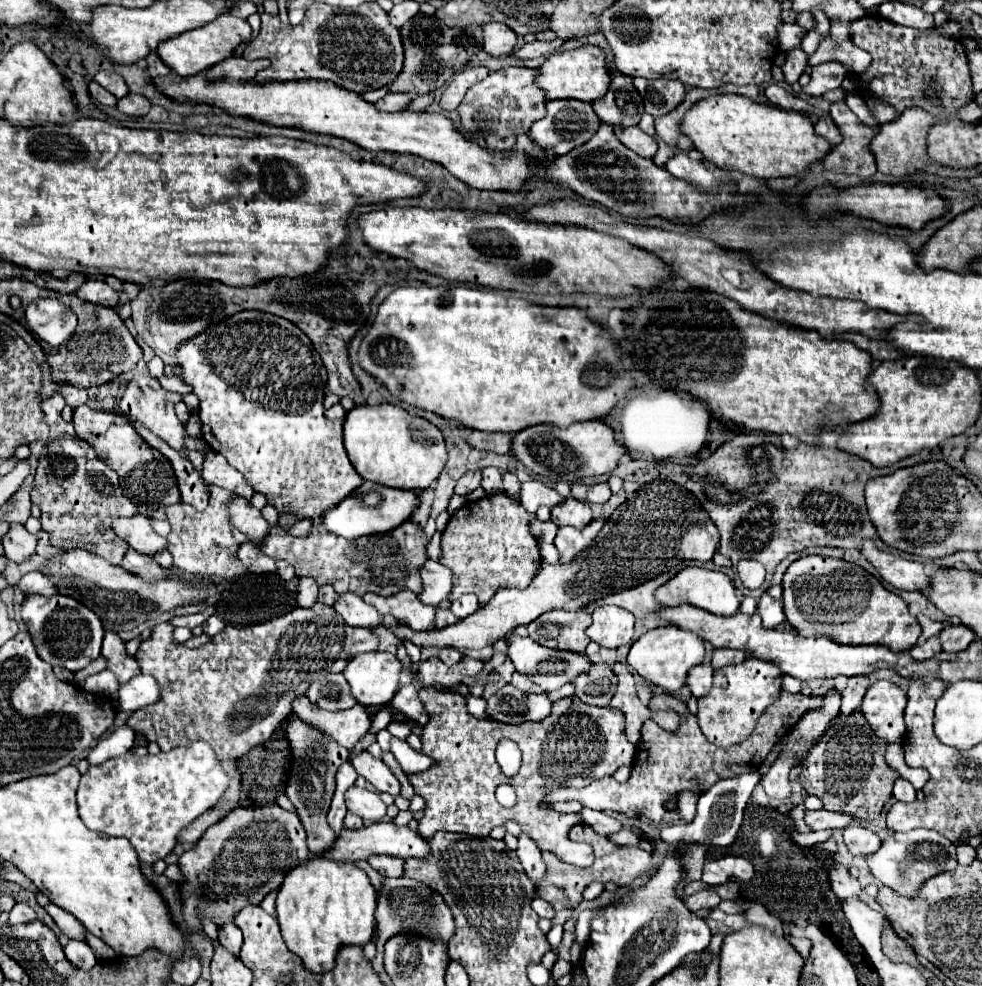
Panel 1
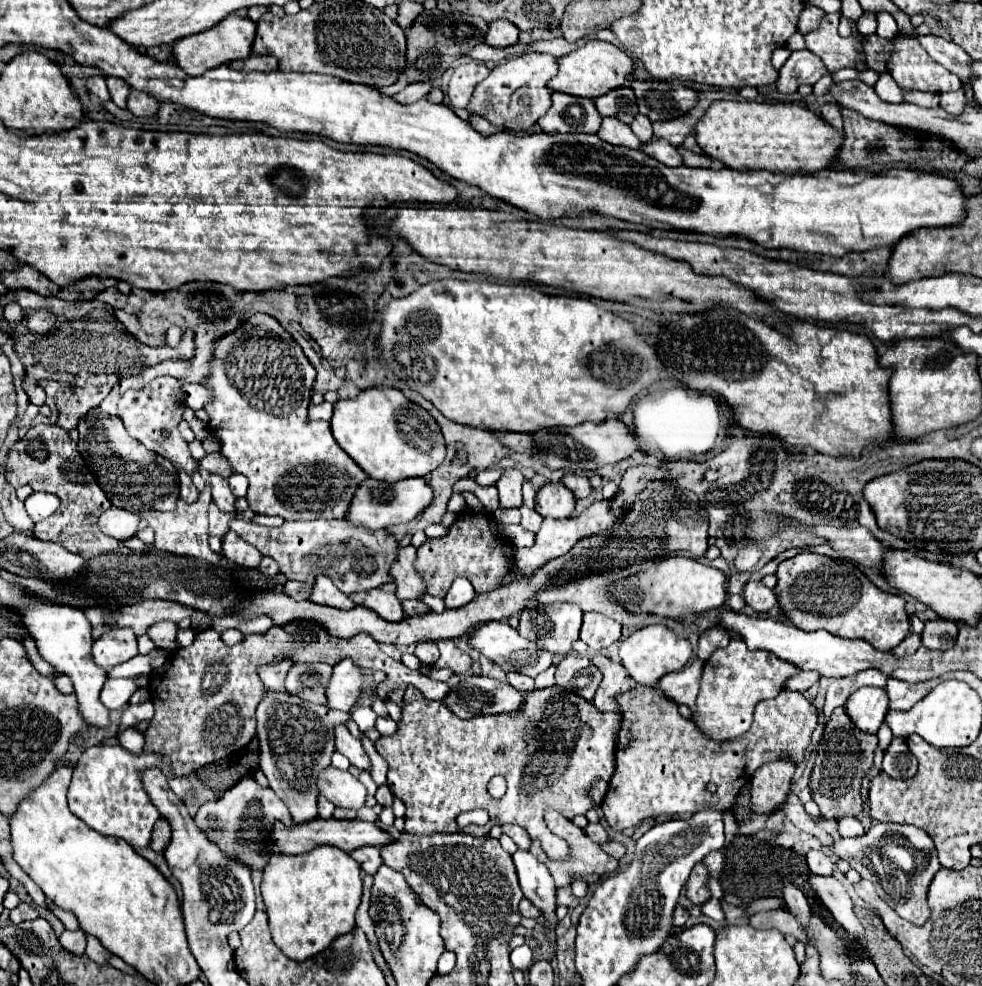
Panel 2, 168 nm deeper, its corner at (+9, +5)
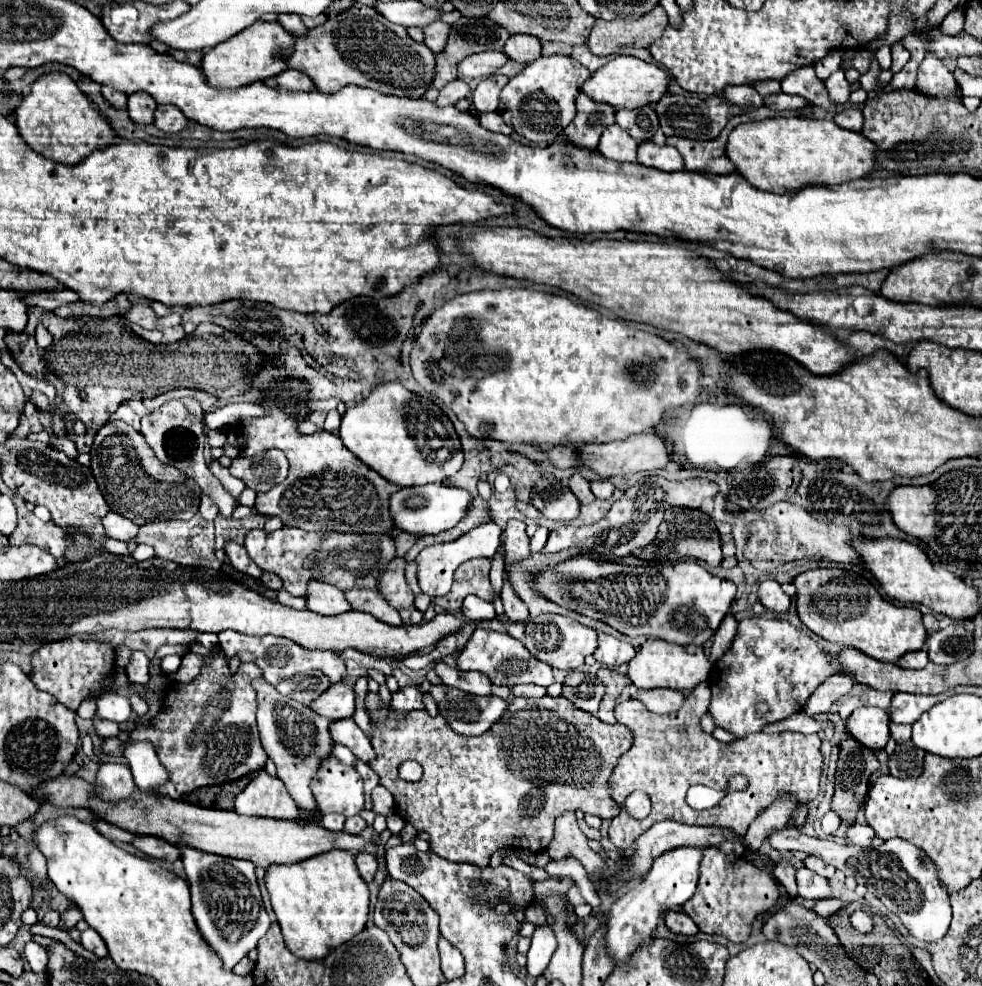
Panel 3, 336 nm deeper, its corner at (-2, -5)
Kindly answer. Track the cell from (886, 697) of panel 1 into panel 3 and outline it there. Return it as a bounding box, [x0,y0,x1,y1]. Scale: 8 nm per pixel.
[845,707,889,751]

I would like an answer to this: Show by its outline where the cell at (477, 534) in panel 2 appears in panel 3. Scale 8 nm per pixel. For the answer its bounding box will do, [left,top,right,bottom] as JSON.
[405,557,493,611]

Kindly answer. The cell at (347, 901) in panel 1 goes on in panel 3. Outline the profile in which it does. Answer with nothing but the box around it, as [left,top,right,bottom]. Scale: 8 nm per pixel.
[265,851,369,959]

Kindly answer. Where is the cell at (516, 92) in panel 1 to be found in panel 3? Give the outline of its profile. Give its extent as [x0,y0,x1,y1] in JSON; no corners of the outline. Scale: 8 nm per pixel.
[499,57,591,143]

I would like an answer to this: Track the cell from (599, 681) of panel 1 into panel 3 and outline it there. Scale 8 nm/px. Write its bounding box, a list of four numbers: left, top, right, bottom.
[563,671,605,715]

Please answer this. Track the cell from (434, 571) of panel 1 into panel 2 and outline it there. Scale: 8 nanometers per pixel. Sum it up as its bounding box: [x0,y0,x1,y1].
[390,547,426,599]

